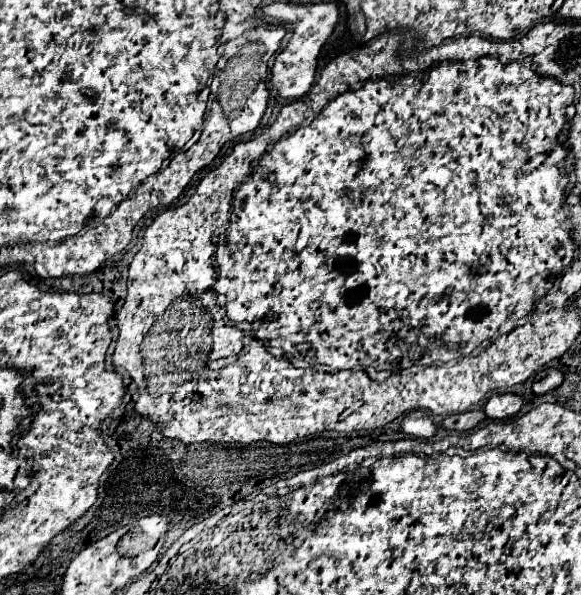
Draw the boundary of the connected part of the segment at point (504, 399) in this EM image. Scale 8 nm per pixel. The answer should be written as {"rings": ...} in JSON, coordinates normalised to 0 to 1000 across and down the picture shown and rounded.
{"rings":[[[849,662],[831,692],[838,703],[849,703],[849,706],[862,706],[862,703],[876,703],[876,699],[886,699],[897,686],[900,672],[890,666],[890,662]]]}

